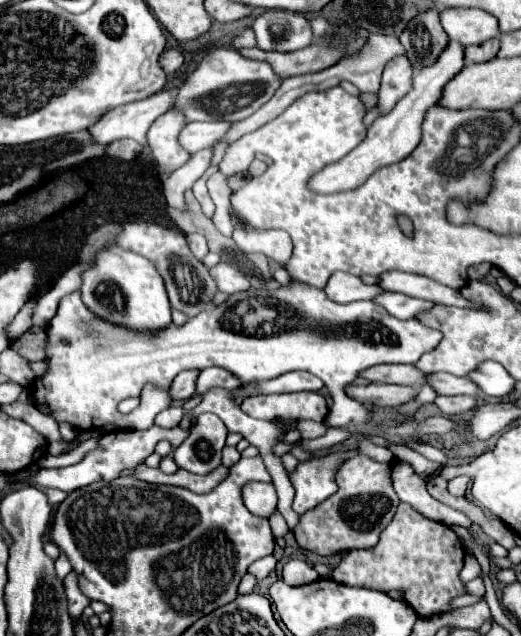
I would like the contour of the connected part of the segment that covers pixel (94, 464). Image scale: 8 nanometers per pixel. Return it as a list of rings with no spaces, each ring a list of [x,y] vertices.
[[[153,424],[147,430],[115,430],[115,432],[107,432],[101,442],[99,448],[85,454],[85,458],[79,464],[73,466],[65,466],[65,468],[41,468],[35,474],[29,476],[27,484],[37,484],[37,486],[47,486],[47,488],[59,488],[63,492],[73,492],[77,488],[89,486],[93,482],[105,481],[111,482],[117,476],[121,476],[121,472],[127,468],[133,468],[133,464],[141,464],[149,454],[153,454],[155,444],[159,440],[169,440],[169,430]]]

